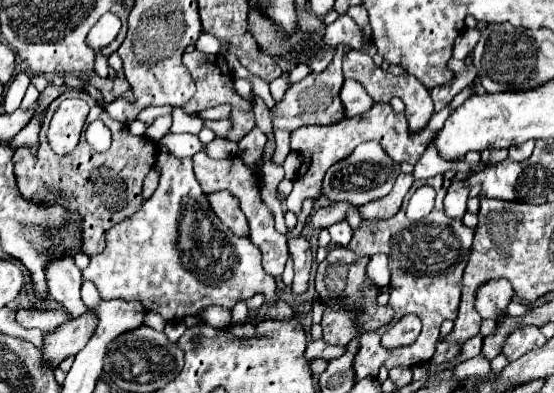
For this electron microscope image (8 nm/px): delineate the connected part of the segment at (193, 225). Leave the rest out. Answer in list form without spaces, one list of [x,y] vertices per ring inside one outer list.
[[[158,145],[154,167],[162,171],[154,195],[136,215],[108,231],[106,249],[90,257],[90,265],[84,269],[84,279],[96,285],[100,297],[138,299],[146,311],[162,315],[164,321],[180,321],[210,305],[232,309],[240,299],[262,293],[268,303],[264,319],[292,319],[292,307],[280,301],[276,279],[264,271],[258,247],[248,237],[234,235],[210,209],[206,193],[194,177],[192,159],[176,159]]]

